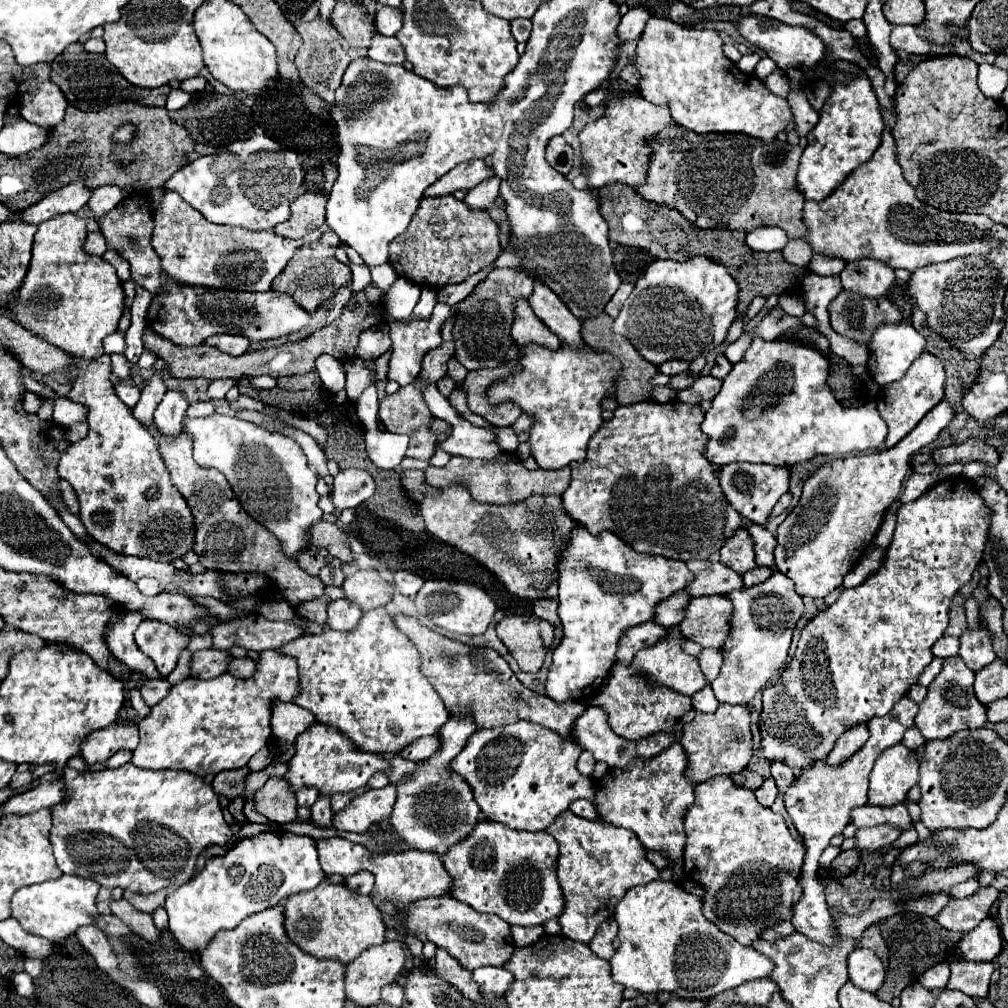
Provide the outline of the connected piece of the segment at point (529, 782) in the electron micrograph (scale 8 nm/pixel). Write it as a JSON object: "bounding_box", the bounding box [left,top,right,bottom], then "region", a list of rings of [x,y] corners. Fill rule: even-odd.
{"bounding_box":[449,722,593,830],"region":[[[515,722],[509,726],[497,726],[489,730],[477,730],[459,752],[455,760],[451,760],[449,768],[463,776],[469,786],[473,788],[475,800],[483,814],[493,820],[501,822],[513,830],[545,830],[553,824],[555,816],[565,812],[569,804],[577,798],[593,800],[593,786],[591,778],[579,774],[577,758],[581,754],[581,746],[573,740],[563,740],[559,734],[531,722]]]}

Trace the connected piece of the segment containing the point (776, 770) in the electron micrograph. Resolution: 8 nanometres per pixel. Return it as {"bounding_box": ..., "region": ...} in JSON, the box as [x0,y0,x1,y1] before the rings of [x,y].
{"bounding_box":[771,762,795,792],"region":[[[773,762],[773,764],[771,764],[771,776],[773,776],[779,792],[787,792],[787,788],[789,788],[789,786],[793,784],[793,780],[795,780],[793,770],[791,770],[787,764],[783,764],[783,762]]]}

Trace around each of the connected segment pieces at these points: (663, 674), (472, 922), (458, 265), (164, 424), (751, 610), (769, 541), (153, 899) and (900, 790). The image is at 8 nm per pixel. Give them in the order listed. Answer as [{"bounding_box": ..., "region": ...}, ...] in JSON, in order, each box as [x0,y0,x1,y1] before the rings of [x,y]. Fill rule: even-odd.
[{"bounding_box":[631,628,707,696],"region":[[[671,628],[671,630],[669,630],[669,636],[667,636],[665,640],[661,640],[659,644],[655,644],[655,646],[651,646],[651,648],[639,650],[639,652],[635,654],[631,666],[637,668],[637,670],[641,668],[641,670],[645,672],[645,676],[651,678],[651,680],[653,680],[655,684],[659,684],[659,686],[667,686],[667,688],[677,690],[677,692],[681,692],[681,694],[693,696],[693,694],[699,692],[707,682],[705,682],[705,676],[703,676],[703,672],[701,672],[701,668],[699,668],[697,658],[695,658],[695,656],[687,656],[687,654],[681,650],[683,642],[685,642],[685,638],[683,638],[681,630],[679,630],[679,628]]]},{"bounding_box":[403,894,515,970],"region":[[[449,894],[415,900],[415,904],[411,904],[407,912],[403,912],[403,924],[407,924],[407,930],[411,932],[423,932],[427,940],[437,944],[439,948],[445,948],[467,970],[475,970],[481,966],[503,966],[515,950],[515,942],[511,938],[507,922],[493,914],[475,912],[469,904],[463,904]]]},{"bounding_box":[389,194,501,290],"region":[[[447,194],[447,196],[425,196],[421,200],[419,210],[415,212],[407,232],[403,232],[401,236],[397,236],[391,246],[389,246],[389,264],[395,268],[395,272],[407,280],[413,280],[419,286],[435,286],[435,290],[441,284],[457,284],[463,282],[465,278],[469,278],[471,274],[493,266],[495,258],[501,252],[501,244],[499,244],[499,226],[491,220],[491,216],[487,212],[471,212],[467,208],[465,202],[457,200],[455,196]]]},{"bounding_box":[155,390,189,438],"region":[[[167,390],[155,410],[155,428],[159,434],[177,438],[183,432],[183,418],[189,402],[179,390]]]},{"bounding_box":[713,570,803,704],"region":[[[775,570],[767,582],[761,582],[751,588],[733,590],[729,594],[729,600],[733,602],[733,608],[735,608],[733,620],[731,620],[733,628],[731,628],[731,634],[729,634],[723,650],[721,650],[723,652],[723,666],[721,666],[719,676],[713,680],[713,692],[719,702],[749,704],[759,690],[767,688],[769,684],[773,684],[779,678],[783,666],[787,664],[787,650],[789,650],[789,644],[793,638],[795,624],[803,614],[803,600],[795,592],[793,580],[787,578],[785,574],[781,574],[779,570]]]},{"bounding_box":[747,524,775,568],"region":[[[757,524],[747,526],[747,532],[751,534],[751,538],[753,538],[753,542],[755,542],[757,564],[759,564],[759,566],[769,566],[769,568],[775,568],[775,564],[773,564],[775,536],[773,536],[773,534],[771,534],[765,526],[757,526]]]},{"bounding_box":[123,888,167,912],"region":[[[167,888],[165,890],[159,890],[159,892],[155,892],[155,894],[137,894],[137,892],[131,892],[131,890],[125,890],[125,894],[123,894],[123,898],[127,900],[127,902],[131,902],[137,910],[141,910],[141,912],[155,912],[159,906],[163,906],[165,904],[165,898],[167,898]]]},{"bounding_box":[869,744,919,806],"region":[[[903,744],[887,748],[875,762],[869,776],[869,804],[895,806],[907,798],[913,784],[919,782],[919,762],[915,752]]]}]

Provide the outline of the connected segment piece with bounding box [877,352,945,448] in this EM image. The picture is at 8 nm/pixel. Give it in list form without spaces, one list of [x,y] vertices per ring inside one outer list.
[[[923,352],[907,370],[907,374],[897,380],[891,382],[887,386],[883,386],[877,394],[877,410],[881,414],[881,418],[887,422],[889,426],[889,434],[887,434],[887,448],[895,446],[901,438],[905,438],[917,424],[919,420],[943,400],[943,386],[945,386],[945,370],[939,358],[935,358],[929,352]]]

